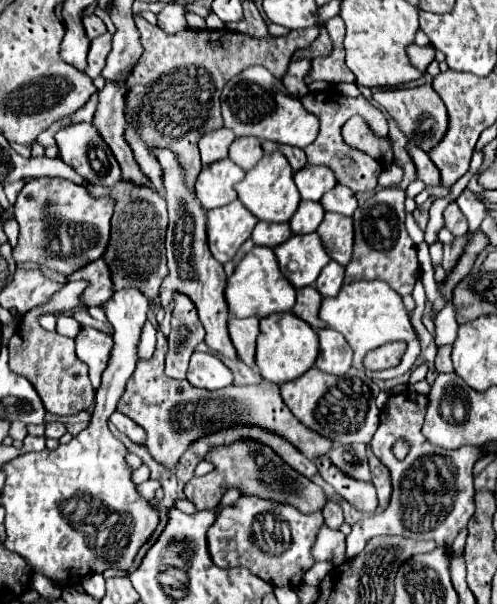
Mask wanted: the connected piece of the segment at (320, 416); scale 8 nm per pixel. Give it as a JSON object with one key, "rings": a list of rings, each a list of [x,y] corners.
{"rings":[[[312,367],[296,381],[280,385],[280,395],[288,409],[296,415],[296,419],[300,419],[300,423],[304,423],[318,435],[332,439],[334,445],[368,443],[378,427],[380,411],[374,403],[378,385],[370,377],[366,377],[364,371],[356,371],[354,367],[344,375],[326,375]]]}

